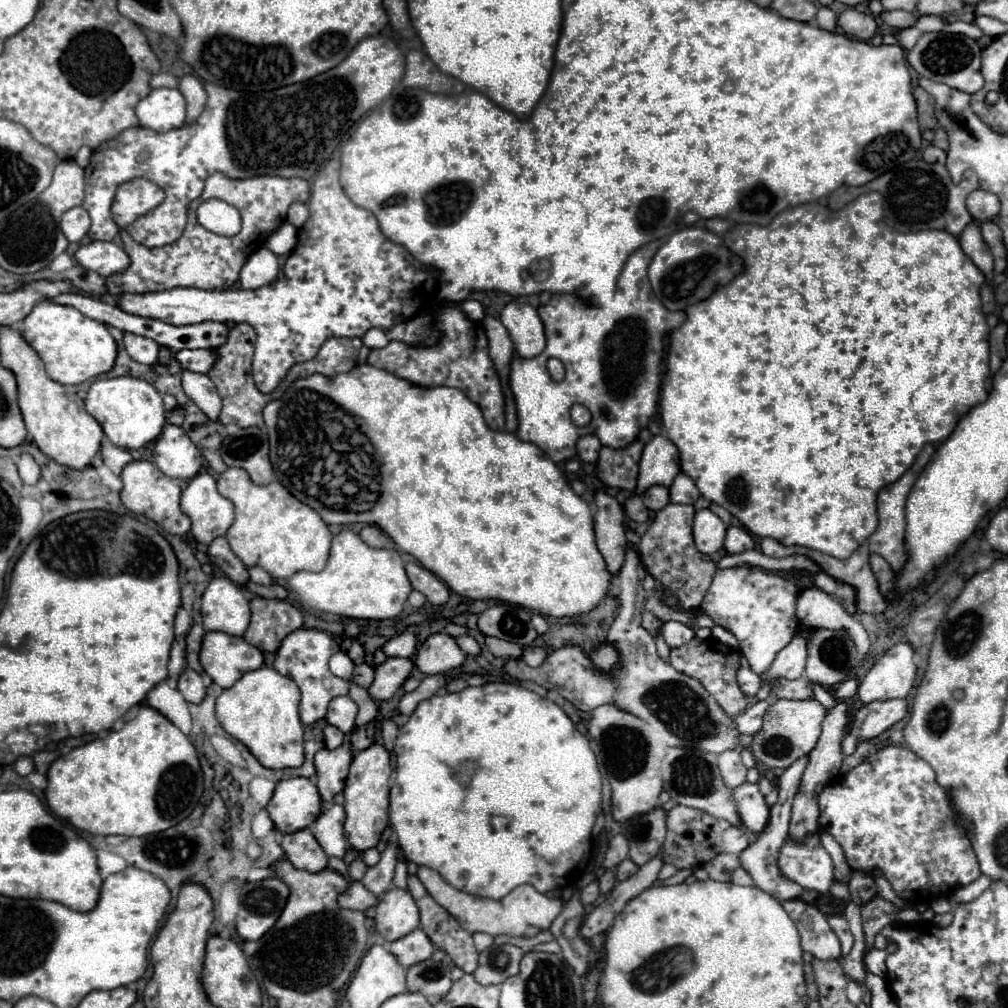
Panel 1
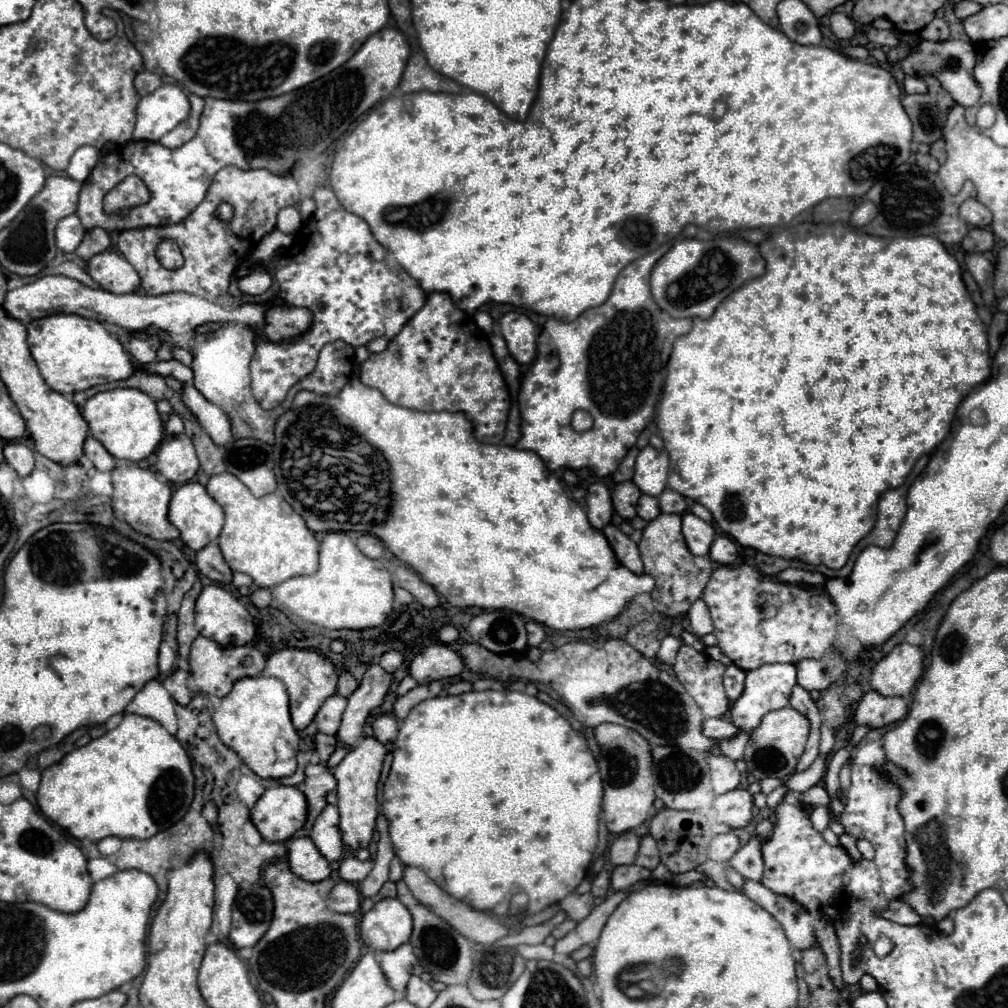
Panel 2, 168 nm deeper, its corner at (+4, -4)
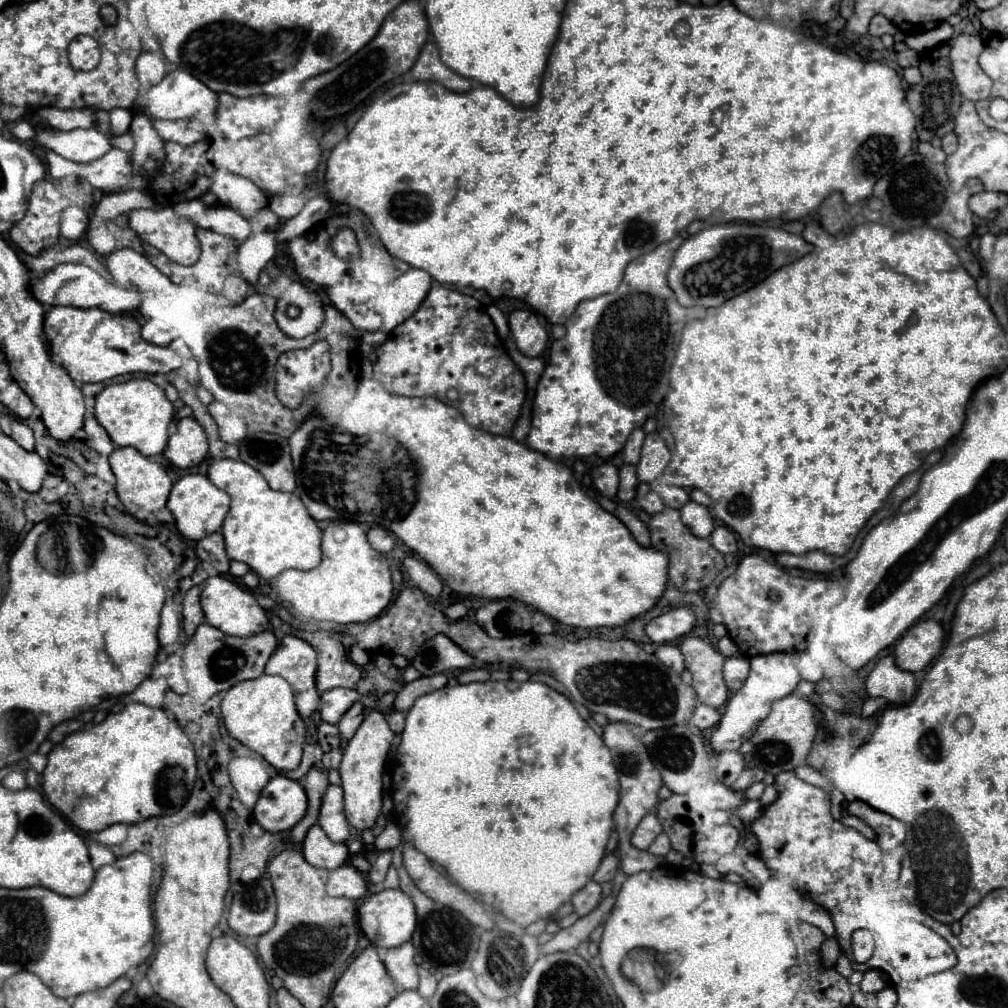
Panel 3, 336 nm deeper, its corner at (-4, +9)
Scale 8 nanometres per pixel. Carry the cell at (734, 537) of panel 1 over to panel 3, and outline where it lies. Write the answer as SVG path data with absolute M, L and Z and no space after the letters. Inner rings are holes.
M718 525L718 527L712 531L710 541L712 541L712 545L714 545L722 555L734 553L734 551L736 551L736 547L738 547L736 535L734 535L726 525Z

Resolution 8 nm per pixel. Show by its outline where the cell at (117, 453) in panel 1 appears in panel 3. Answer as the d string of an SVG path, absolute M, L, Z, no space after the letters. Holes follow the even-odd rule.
M90 413L86 415L86 425L82 429L86 431L86 443L92 449L96 449L100 455L106 455L108 457L114 451L114 445L110 441L108 433L100 427L100 423L94 419L94 415L90 415Z

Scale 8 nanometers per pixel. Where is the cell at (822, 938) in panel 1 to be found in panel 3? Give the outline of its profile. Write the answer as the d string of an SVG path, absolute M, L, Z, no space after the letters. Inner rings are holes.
M748 855L748 857L746 857L746 869L748 869L756 879L760 879L760 881L764 881L764 879L770 875L770 871L768 871L766 865L762 863L762 859L756 857L756 855Z

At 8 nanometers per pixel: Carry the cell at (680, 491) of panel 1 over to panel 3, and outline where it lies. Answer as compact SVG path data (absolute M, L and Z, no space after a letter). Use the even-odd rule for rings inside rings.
M658 483L658 485L656 485L656 491L658 491L658 495L662 497L664 505L666 505L666 507L672 507L672 509L680 509L686 501L690 501L688 491L682 489L682 487L672 487L672 485L662 485L662 483Z

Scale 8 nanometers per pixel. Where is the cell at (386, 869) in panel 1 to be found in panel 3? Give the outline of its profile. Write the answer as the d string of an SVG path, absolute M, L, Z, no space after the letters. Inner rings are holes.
M380 851L380 853L376 853L374 863L372 863L372 869L368 873L370 883L374 883L374 885L382 883L384 877L386 877L386 871L390 867L390 863L392 863L392 851Z

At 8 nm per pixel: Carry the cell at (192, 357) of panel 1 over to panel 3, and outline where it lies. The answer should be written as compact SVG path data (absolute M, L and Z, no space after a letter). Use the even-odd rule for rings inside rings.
M52 307L46 313L44 331L50 341L52 359L62 365L78 385L100 383L126 374L170 373L182 365L182 359L170 347L144 341L138 321L128 315L114 315L102 309Z

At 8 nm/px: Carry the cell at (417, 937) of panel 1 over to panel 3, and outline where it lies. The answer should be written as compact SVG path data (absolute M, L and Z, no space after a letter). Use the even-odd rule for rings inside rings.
M404 943L394 949L378 949L378 955L400 991L418 987L418 967L414 963L414 945Z

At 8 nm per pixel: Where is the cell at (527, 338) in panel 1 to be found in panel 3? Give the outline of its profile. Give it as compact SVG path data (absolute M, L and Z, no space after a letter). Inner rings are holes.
M518 309L508 317L508 323L517 348L526 357L540 357L548 343L548 333L540 325L538 315L528 309Z

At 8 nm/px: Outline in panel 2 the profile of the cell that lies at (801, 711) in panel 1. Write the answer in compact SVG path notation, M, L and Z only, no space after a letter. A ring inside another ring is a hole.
M784 706L780 710L772 710L768 712L760 726L750 734L748 738L748 746L746 746L746 754L744 754L744 762L750 770L750 774L758 780L766 778L766 776L774 776L784 780L786 776L790 776L796 768L796 762L800 760L806 740L810 734L810 722L804 714L800 714L798 710Z

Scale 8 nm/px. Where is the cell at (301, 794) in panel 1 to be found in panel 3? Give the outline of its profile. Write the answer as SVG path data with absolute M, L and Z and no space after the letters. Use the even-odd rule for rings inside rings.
M276 775L268 781L254 807L254 819L270 833L292 829L306 813L306 793L298 781Z

